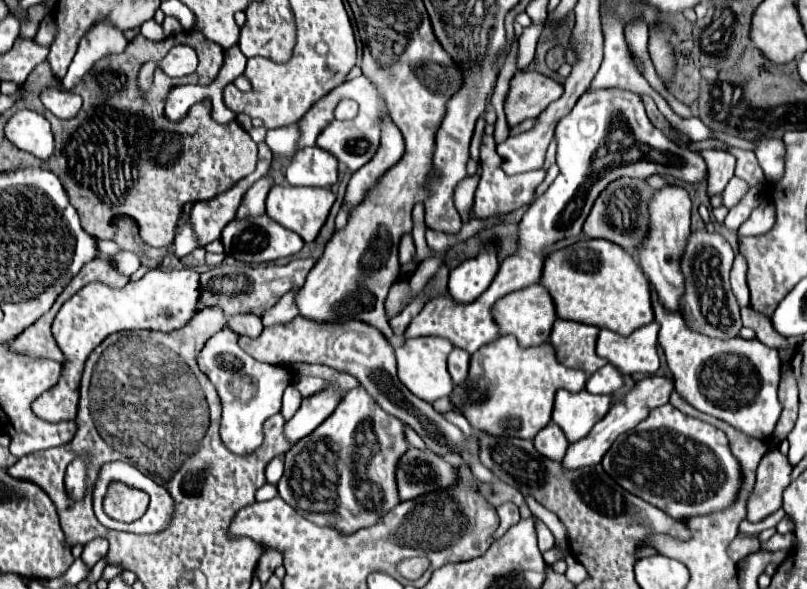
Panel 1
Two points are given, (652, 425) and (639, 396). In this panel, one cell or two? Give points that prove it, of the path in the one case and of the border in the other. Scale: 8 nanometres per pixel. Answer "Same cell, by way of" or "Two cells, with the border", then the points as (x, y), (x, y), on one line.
Two cells, with the border (601, 463), (607, 450), (609, 450), (613, 442), (621, 434), (629, 432), (629, 430), (638, 426), (639, 422), (647, 418), (651, 410), (670, 403)

